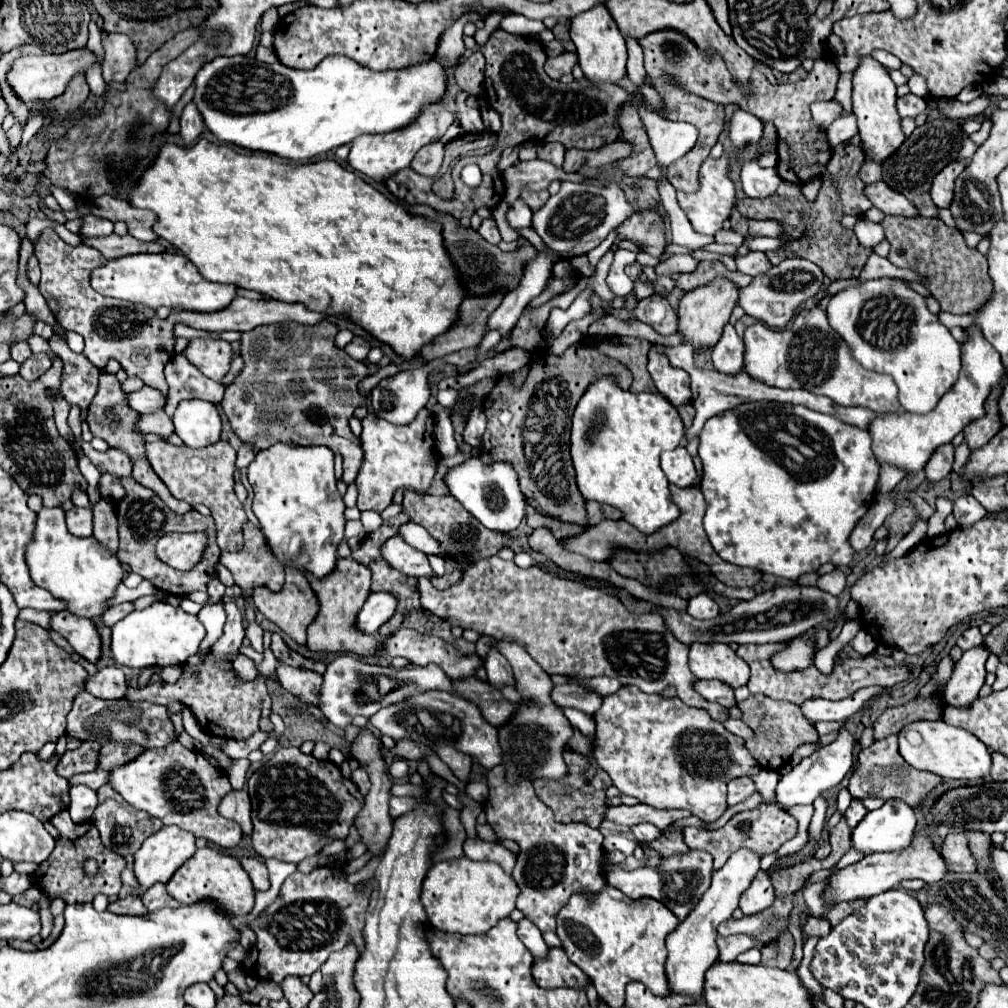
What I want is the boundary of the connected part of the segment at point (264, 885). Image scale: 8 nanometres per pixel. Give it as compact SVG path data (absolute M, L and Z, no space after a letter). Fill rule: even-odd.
M243 856L243 858L239 858L239 862L241 862L243 870L249 874L251 882L253 882L253 886L255 886L257 890L267 890L267 888L269 888L267 868L265 868L265 864L263 864L261 860L257 860L257 858L249 858L249 856Z

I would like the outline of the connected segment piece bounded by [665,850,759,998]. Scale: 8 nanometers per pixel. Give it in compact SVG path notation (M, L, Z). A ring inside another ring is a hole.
M737 850L735 854L731 854L729 862L721 870L713 872L713 882L711 882L709 890L701 896L701 900L691 910L691 914L677 926L677 930L673 930L667 936L665 944L667 944L669 956L665 962L665 974L667 974L671 992L689 996L689 998L699 998L703 994L703 976L705 976L707 968L719 956L717 942L715 942L717 926L721 922L725 922L727 918L731 918L733 910L737 908L741 892L745 892L749 888L757 870L759 870L759 856L755 856L753 852Z

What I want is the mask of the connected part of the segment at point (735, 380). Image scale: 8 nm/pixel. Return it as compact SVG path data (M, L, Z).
M683 342L681 346L675 346L675 348L667 348L667 356L671 360L673 366L677 368L683 368L689 372L691 376L691 388L693 388L693 406L697 410L697 416L691 424L691 428L685 430L685 438L687 442L693 440L699 430L703 428L705 420L719 414L719 412L725 412L729 408L735 408L743 402L751 402L751 400L771 400L771 402L781 402L781 404L801 404L805 408L811 408L815 412L821 412L821 414L829 414L829 416L835 416L837 420L841 422L847 422L847 424L853 424L857 428L867 428L867 422L871 422L871 410L863 410L863 408L845 408L845 406L839 406L835 404L831 398L827 396L815 396L807 390L783 390L783 388L775 388L775 386L767 386L765 382L761 380L755 380L751 378L745 370L741 370L739 374L721 374L717 370L699 370L695 364L693 364L693 346Z

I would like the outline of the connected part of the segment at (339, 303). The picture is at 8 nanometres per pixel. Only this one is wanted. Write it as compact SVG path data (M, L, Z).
M201 138L193 146L185 148L173 142L165 142L159 148L157 158L153 164L141 174L137 184L133 184L127 192L127 200L133 208L151 210L157 214L157 222L153 224L153 232L159 238L165 238L169 244L179 248L199 270L203 278L209 282L225 282L225 284L237 284L239 288L257 290L263 296L283 300L283 302L301 302L311 310L325 312L335 310L331 314L335 316L349 316L351 320L359 322L365 330L369 330L377 340L389 344L397 354L403 358L413 358L419 354L421 346L431 342L435 334L443 334L451 322L455 322L455 314L459 308L459 302L463 300L463 294L459 294L459 282L455 282L455 270L451 270L451 262L447 262L447 252L443 250L443 238L439 234L437 222L427 222L425 218L411 216L403 206L387 200L381 192L377 192L373 186L363 182L357 174L343 168L337 160L317 160L309 164L281 164L275 162L271 156L251 156L251 154L239 154L229 146L223 144L211 144L209 140Z

